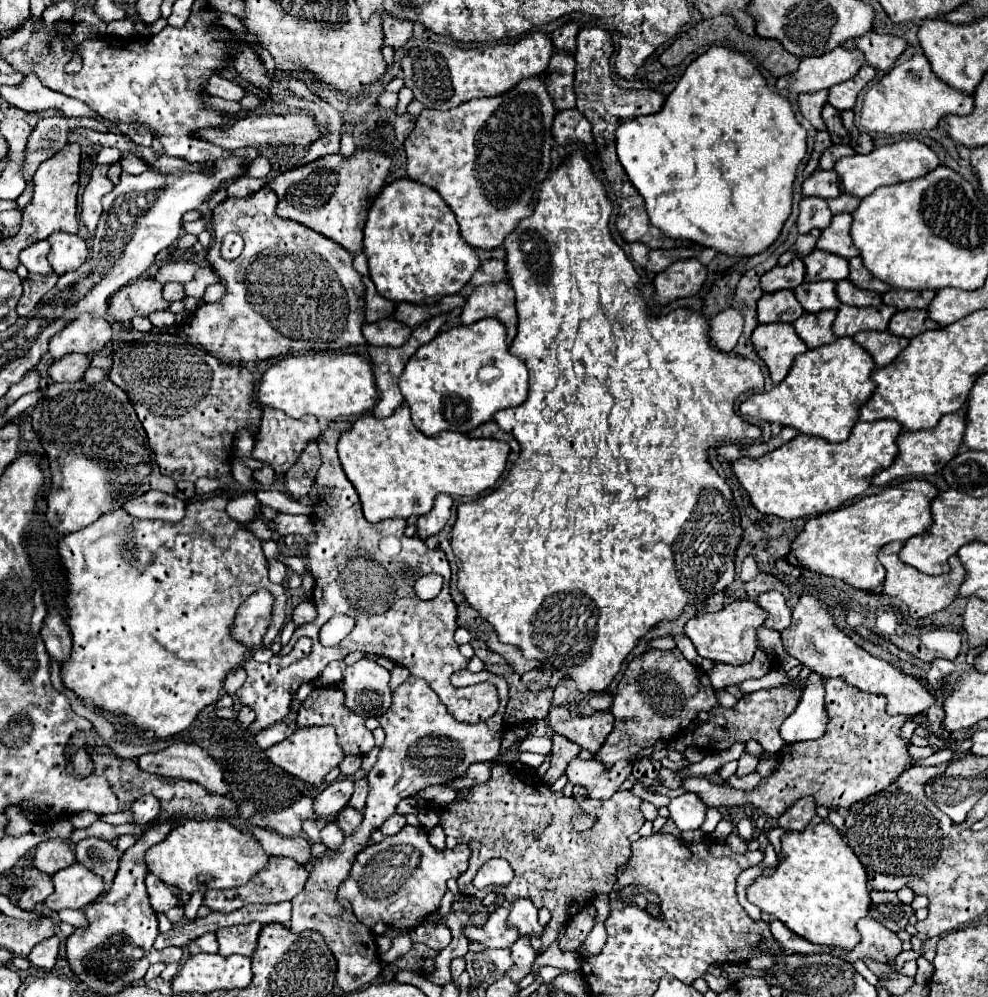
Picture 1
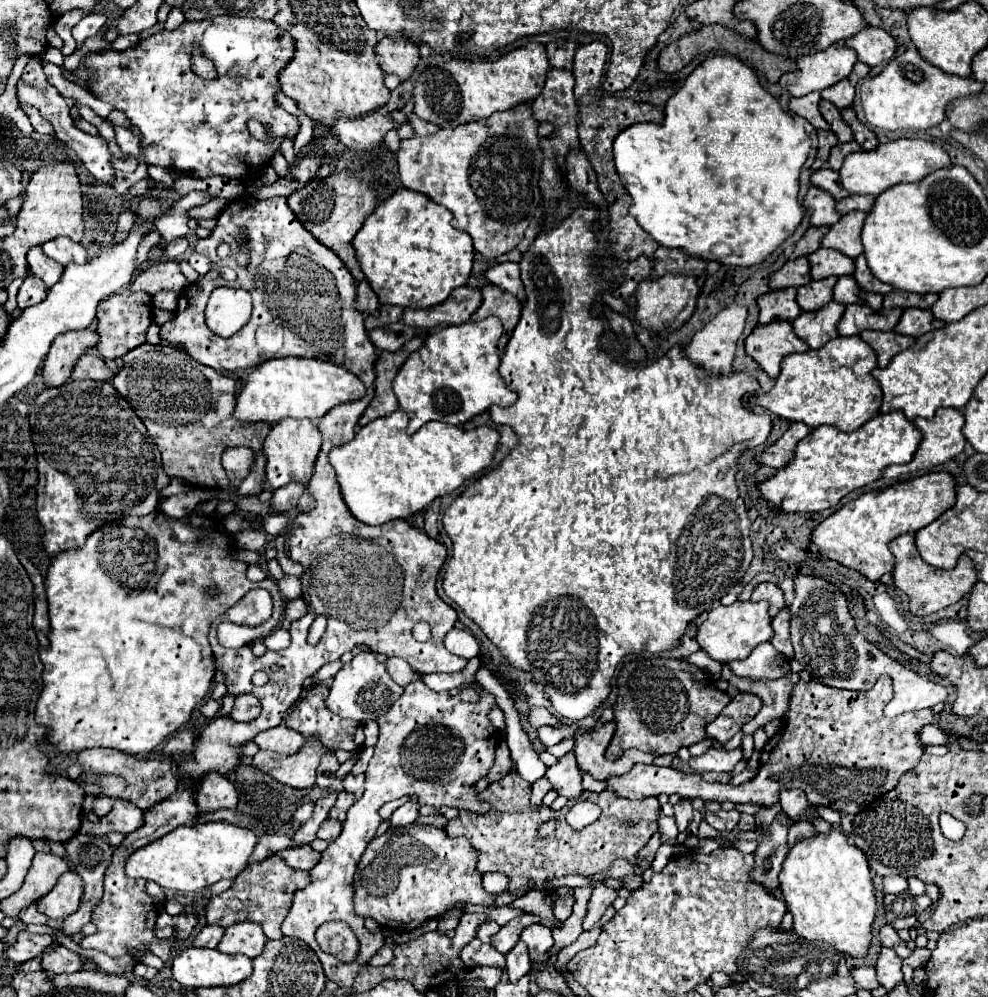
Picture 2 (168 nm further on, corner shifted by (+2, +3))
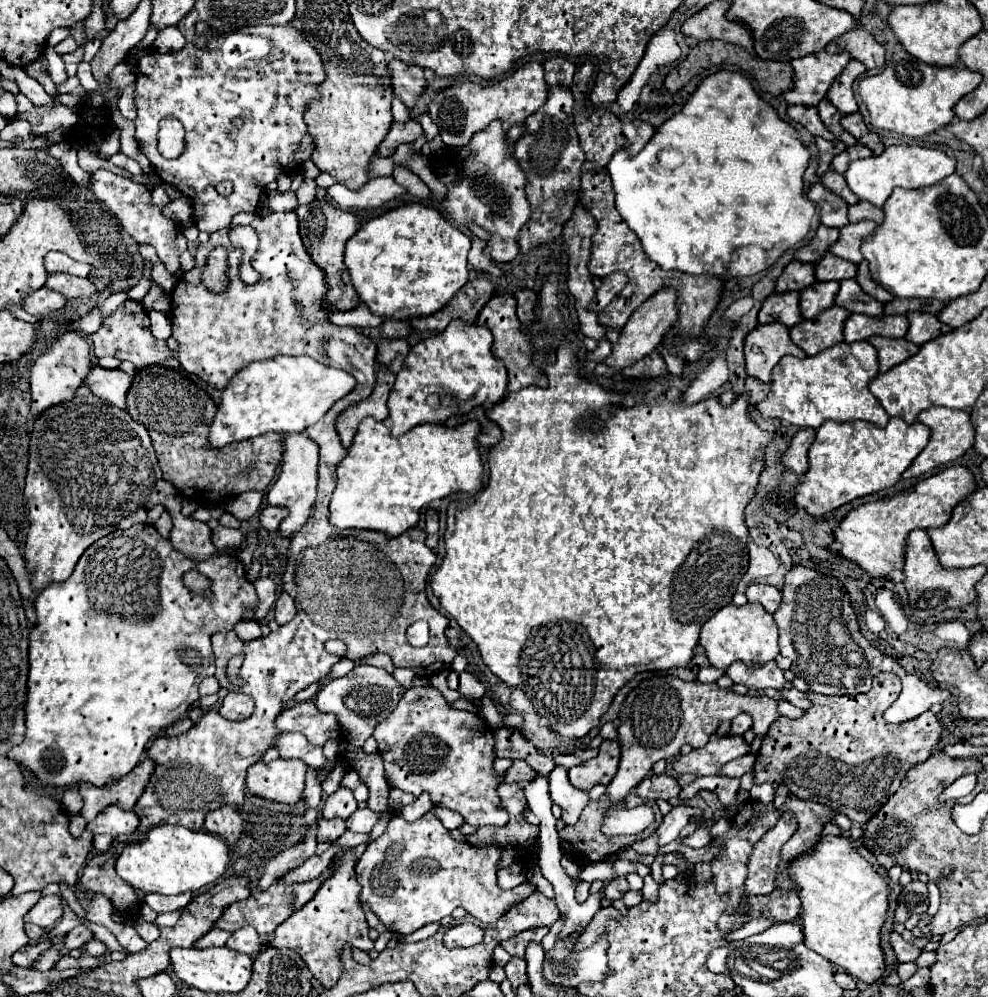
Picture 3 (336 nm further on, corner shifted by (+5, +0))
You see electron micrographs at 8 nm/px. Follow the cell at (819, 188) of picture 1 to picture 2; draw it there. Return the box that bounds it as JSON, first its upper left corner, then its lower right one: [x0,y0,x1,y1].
[810,168,848,200]

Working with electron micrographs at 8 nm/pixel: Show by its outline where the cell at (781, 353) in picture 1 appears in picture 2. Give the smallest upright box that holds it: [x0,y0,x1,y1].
[746,320,808,378]

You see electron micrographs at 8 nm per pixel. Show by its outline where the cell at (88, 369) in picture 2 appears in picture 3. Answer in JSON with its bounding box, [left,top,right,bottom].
[85,367,131,409]

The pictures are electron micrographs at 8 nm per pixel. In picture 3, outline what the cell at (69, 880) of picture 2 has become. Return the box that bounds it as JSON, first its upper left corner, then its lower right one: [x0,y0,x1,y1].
[25,895,61,929]

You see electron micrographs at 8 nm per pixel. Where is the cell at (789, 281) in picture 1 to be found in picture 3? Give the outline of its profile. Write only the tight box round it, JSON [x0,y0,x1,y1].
[775,261,815,293]

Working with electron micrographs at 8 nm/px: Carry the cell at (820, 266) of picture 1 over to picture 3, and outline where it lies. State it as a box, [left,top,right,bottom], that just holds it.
[815,253,857,281]

